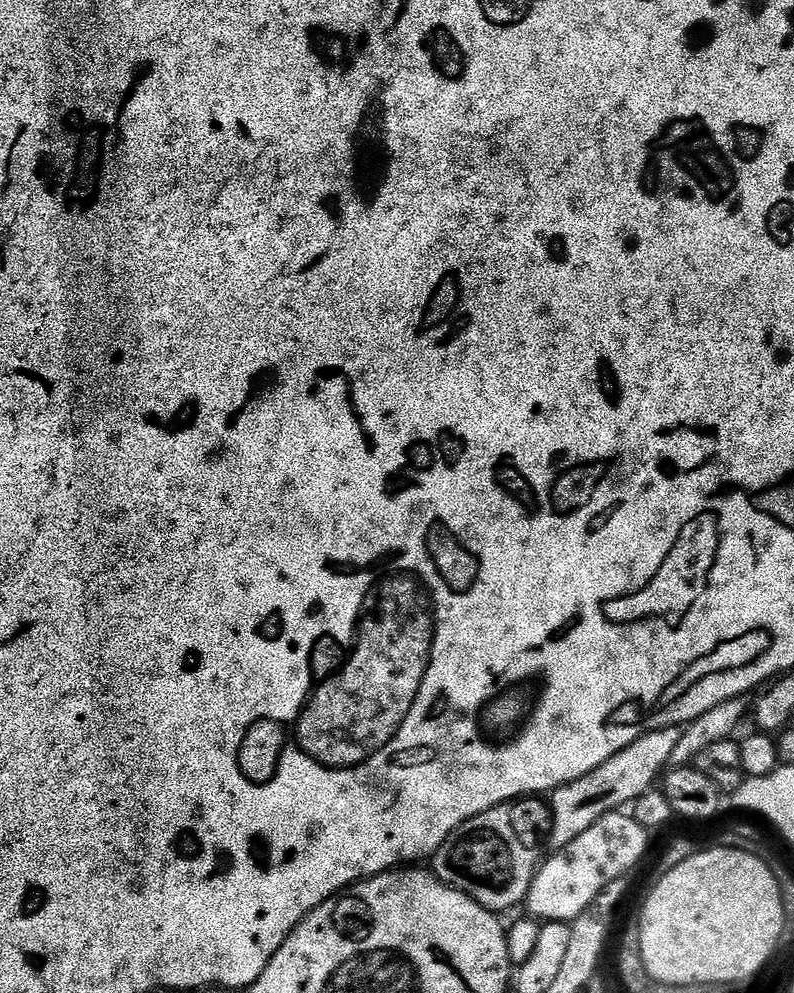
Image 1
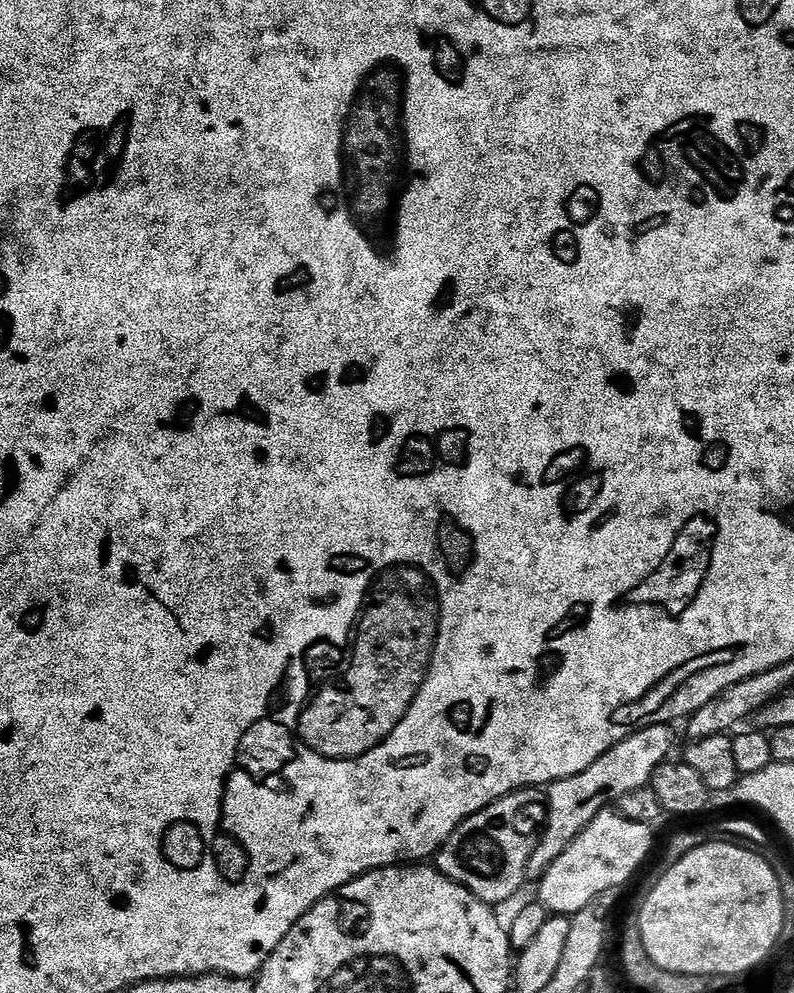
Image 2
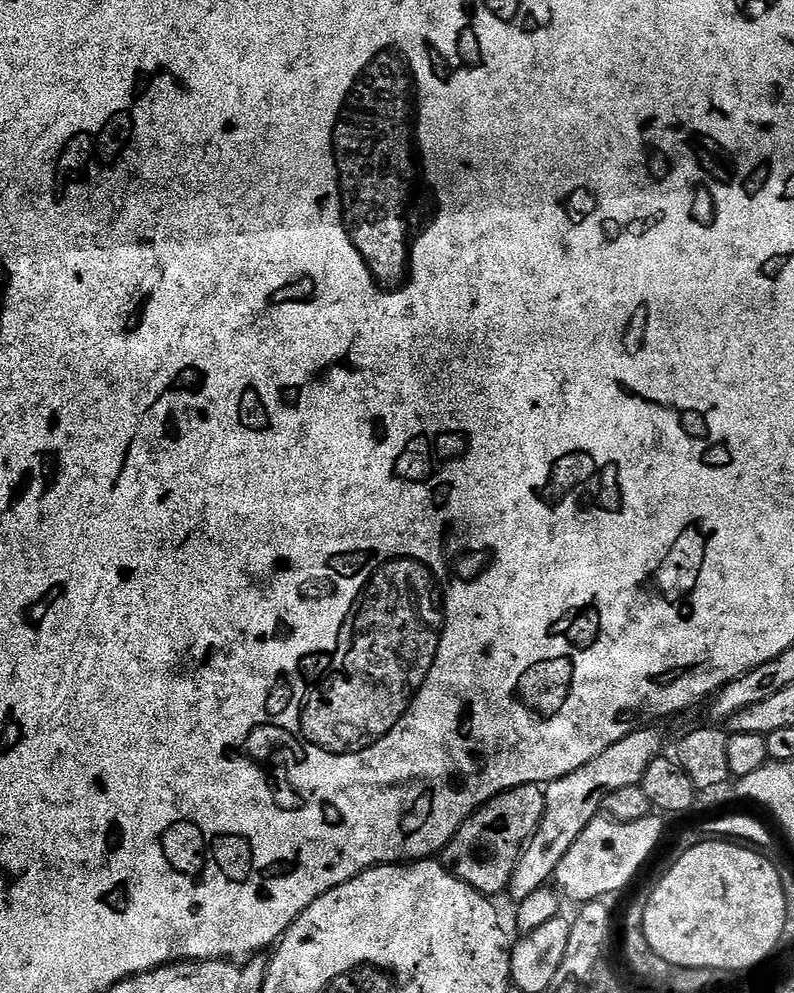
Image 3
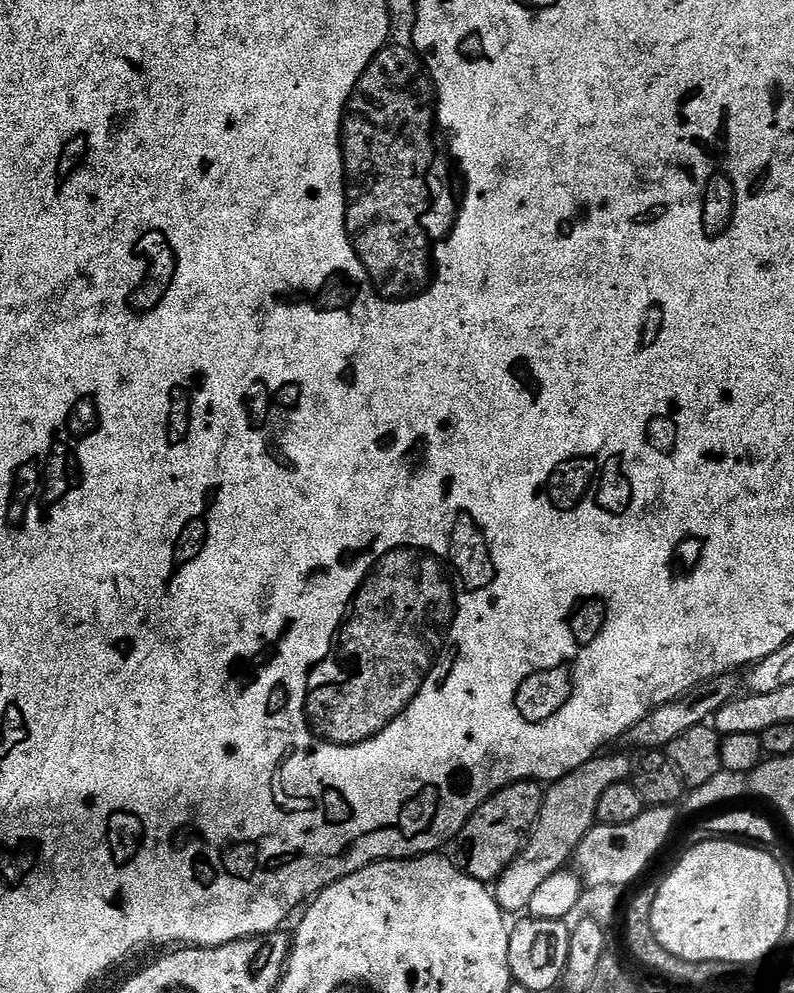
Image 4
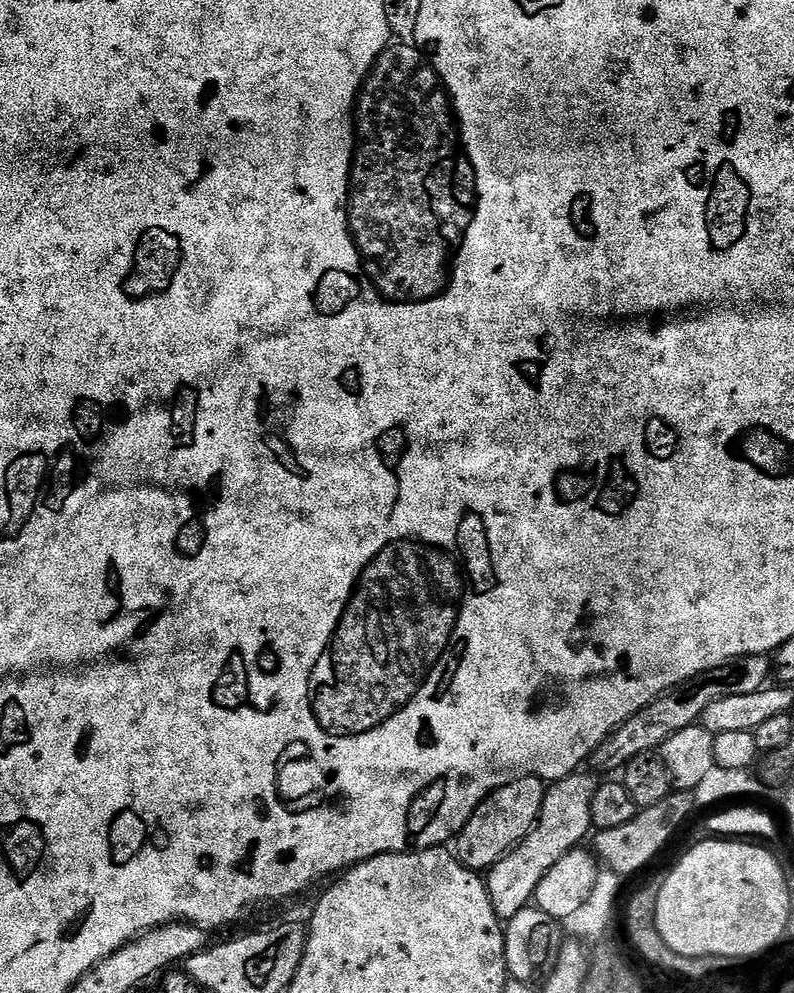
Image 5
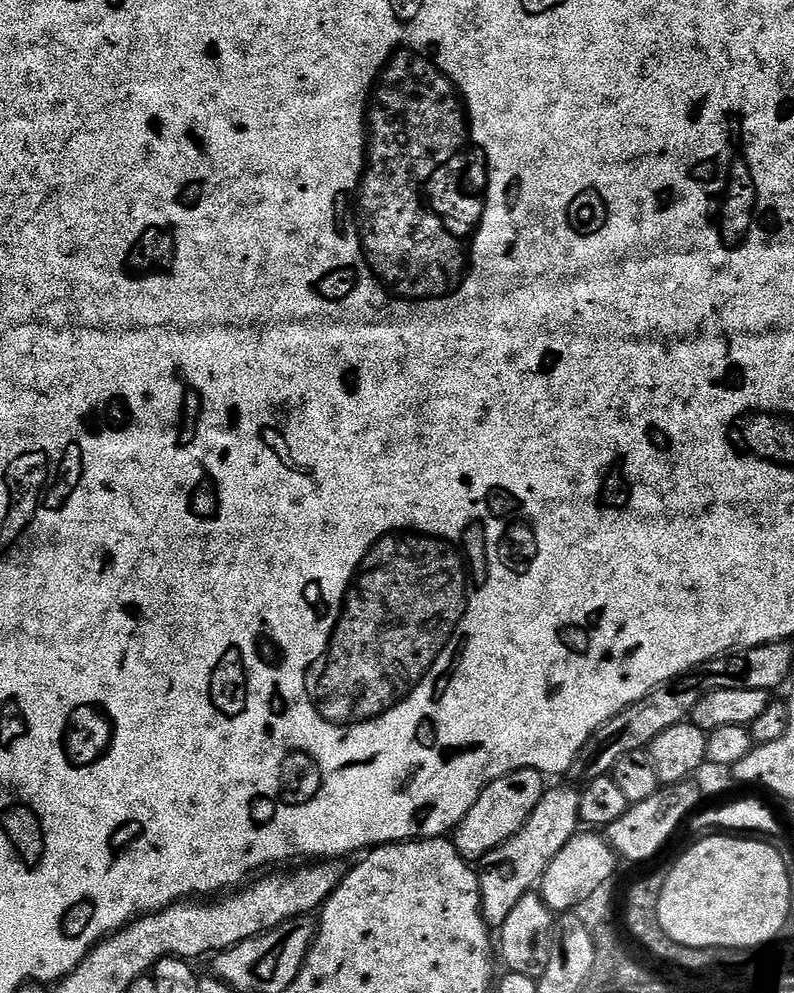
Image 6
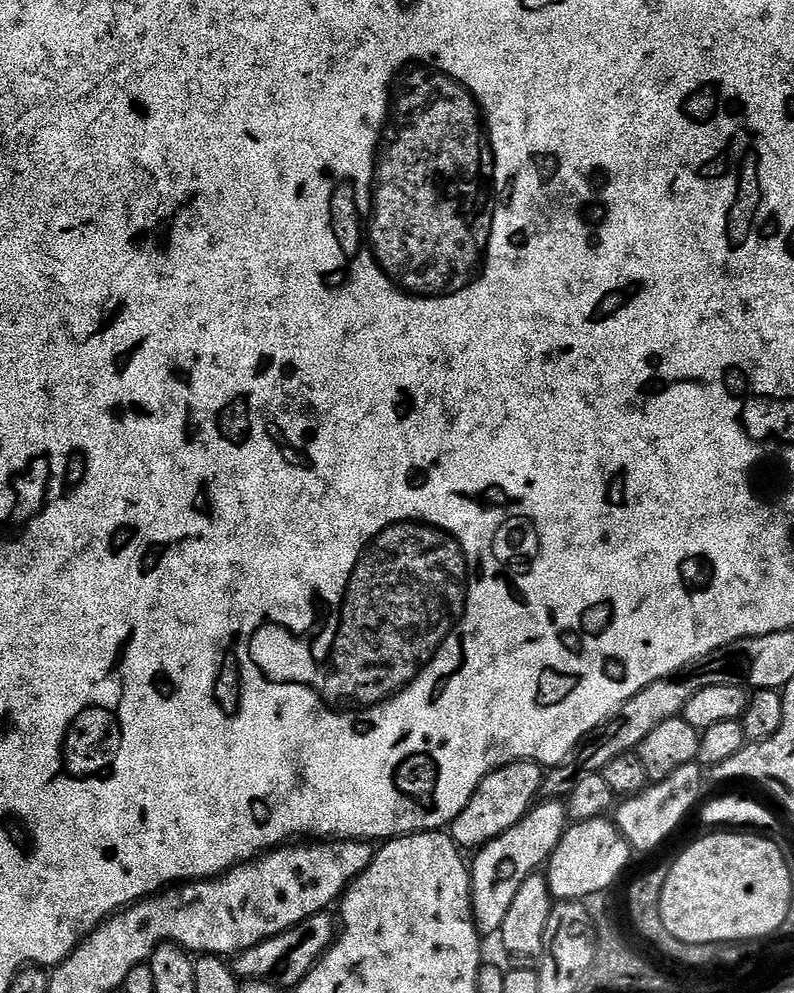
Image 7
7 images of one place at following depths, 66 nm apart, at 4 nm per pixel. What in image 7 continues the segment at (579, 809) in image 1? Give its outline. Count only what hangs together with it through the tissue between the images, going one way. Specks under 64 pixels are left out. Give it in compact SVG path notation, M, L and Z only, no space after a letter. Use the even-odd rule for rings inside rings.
M544 798L531 812L525 814L518 826L510 826L506 834L494 838L475 853L476 861L470 864L472 914L476 921L476 931L481 937L495 937L499 933L522 882L537 875L547 865L556 852L558 842L562 842L569 823L567 807L559 799Z

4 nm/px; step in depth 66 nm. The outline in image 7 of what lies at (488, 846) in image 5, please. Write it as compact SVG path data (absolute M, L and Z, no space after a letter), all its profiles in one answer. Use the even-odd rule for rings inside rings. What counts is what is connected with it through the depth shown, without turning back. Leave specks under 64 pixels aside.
M519 760L486 774L478 790L474 790L470 802L466 802L462 814L458 814L458 818L452 820L452 840L460 845L461 849L479 850L494 838L506 834L510 826L518 826L525 814L532 811L541 795L545 779L545 769L529 760Z

